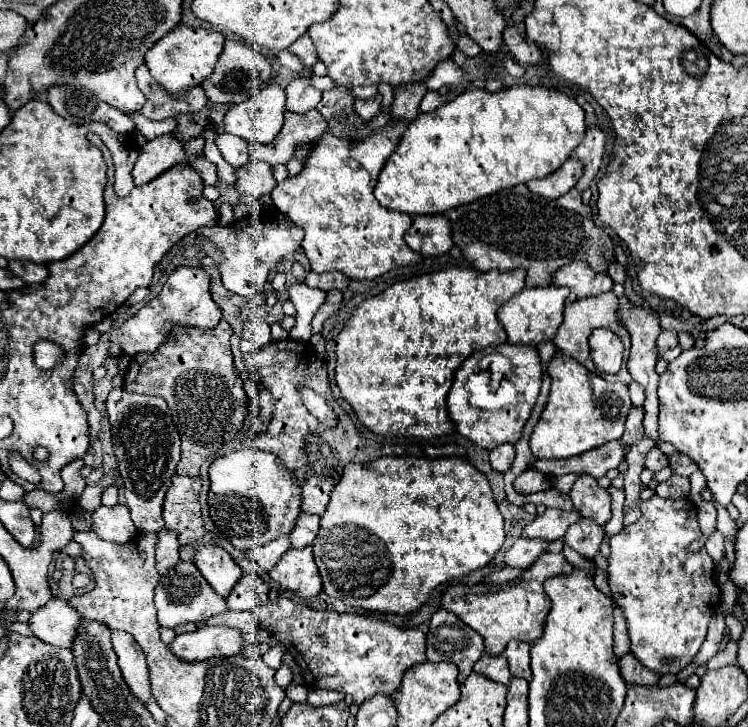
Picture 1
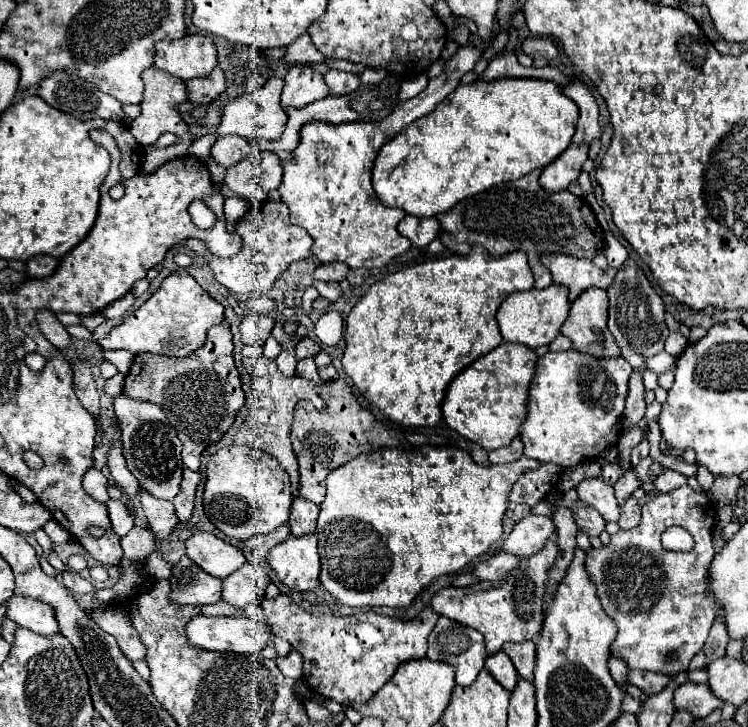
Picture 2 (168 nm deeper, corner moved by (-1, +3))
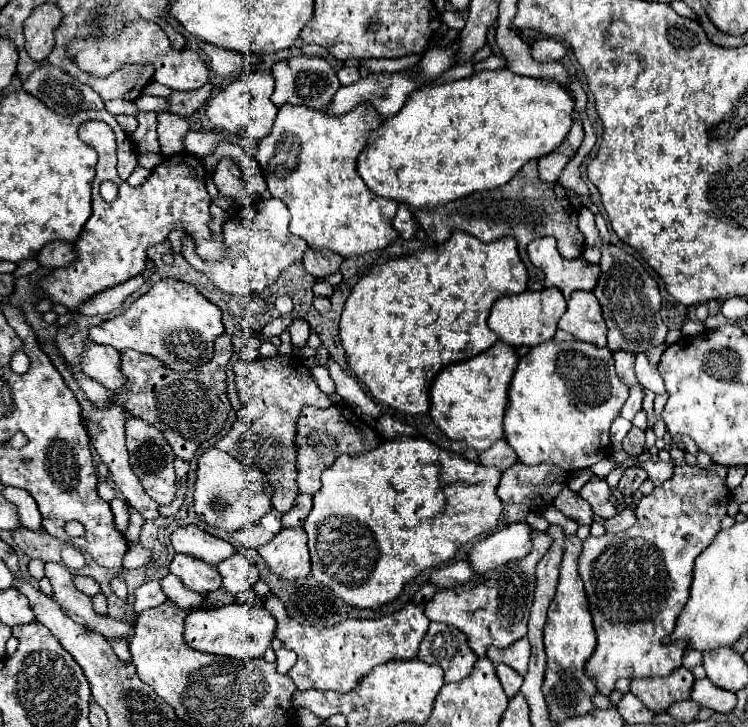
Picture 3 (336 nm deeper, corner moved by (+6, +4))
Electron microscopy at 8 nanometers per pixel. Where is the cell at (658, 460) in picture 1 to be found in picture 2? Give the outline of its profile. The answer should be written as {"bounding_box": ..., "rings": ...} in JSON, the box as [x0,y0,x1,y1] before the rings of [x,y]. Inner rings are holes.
{"bounding_box":[633,456,665,484],"rings":[[[647,456],[647,458],[643,458],[633,470],[637,472],[637,476],[639,476],[641,484],[643,484],[643,482],[653,482],[653,480],[665,470],[665,466],[659,464],[659,462],[655,462],[653,458]]]}

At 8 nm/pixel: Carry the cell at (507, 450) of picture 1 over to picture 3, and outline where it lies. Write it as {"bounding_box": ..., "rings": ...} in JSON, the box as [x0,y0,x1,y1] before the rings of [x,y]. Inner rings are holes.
{"bounding_box":[478,439,518,471],"rings":[[[500,439],[500,441],[496,441],[490,449],[482,451],[482,453],[478,455],[478,461],[480,461],[480,465],[484,465],[484,467],[496,467],[496,469],[500,469],[500,471],[506,471],[506,469],[510,469],[512,465],[518,463],[518,457],[516,457],[514,449],[512,449],[504,439]]]}

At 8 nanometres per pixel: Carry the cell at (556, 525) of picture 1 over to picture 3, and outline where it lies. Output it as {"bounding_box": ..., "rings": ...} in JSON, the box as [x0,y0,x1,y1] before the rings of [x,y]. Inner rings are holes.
{"bounding_box":[466,523,532,575],"rings":[[[512,523],[486,539],[480,539],[468,551],[466,561],[472,565],[472,569],[476,569],[476,573],[482,575],[512,559],[522,559],[532,549],[530,531],[532,529],[528,523]]]}

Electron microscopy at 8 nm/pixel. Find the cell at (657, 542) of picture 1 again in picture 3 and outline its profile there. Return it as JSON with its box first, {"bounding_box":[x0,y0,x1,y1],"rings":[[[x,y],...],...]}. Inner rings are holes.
{"bounding_box":[580,463,730,695],"rings":[[[688,463],[684,465],[678,465],[674,467],[674,473],[670,477],[670,481],[662,483],[660,487],[654,489],[652,495],[646,495],[640,499],[638,507],[636,507],[636,523],[624,531],[624,533],[604,533],[602,537],[588,537],[584,541],[584,551],[580,555],[580,575],[582,575],[582,581],[584,581],[584,587],[586,587],[586,595],[588,595],[588,601],[590,601],[590,613],[592,613],[592,619],[594,619],[594,629],[596,629],[596,635],[598,635],[598,645],[596,645],[596,651],[592,653],[592,657],[586,661],[586,673],[588,677],[594,679],[594,685],[598,689],[598,693],[602,695],[610,695],[614,691],[614,685],[620,677],[626,677],[626,679],[632,679],[632,677],[656,677],[656,675],[670,675],[676,667],[682,665],[682,657],[684,657],[684,651],[686,651],[686,643],[684,641],[676,641],[676,643],[670,643],[670,645],[662,645],[662,637],[668,637],[676,625],[676,619],[682,611],[682,607],[686,605],[688,597],[690,597],[690,585],[692,585],[692,571],[694,571],[694,559],[712,543],[712,539],[716,537],[716,533],[720,531],[720,521],[728,515],[726,513],[726,507],[728,507],[728,501],[730,501],[730,489],[726,487],[726,475],[728,475],[728,467],[724,465],[718,465],[718,463],[712,463],[708,469],[702,469],[698,463],[692,467]]]}

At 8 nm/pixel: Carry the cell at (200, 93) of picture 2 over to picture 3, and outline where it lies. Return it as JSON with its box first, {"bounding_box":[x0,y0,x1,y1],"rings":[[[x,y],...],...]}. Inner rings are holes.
{"bounding_box":[168,83,212,117],"rings":[[[210,83],[198,91],[172,91],[172,95],[168,97],[168,111],[180,117],[190,117],[210,99],[210,91],[212,91]]]}

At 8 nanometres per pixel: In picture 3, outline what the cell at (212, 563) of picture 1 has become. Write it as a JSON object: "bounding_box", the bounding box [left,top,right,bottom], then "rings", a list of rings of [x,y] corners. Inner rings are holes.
{"bounding_box":[172,525,234,565],"rings":[[[186,525],[186,527],[176,529],[172,533],[172,547],[176,549],[176,553],[198,557],[210,565],[218,565],[220,561],[224,561],[226,557],[234,553],[228,541],[218,539],[196,525]]]}

